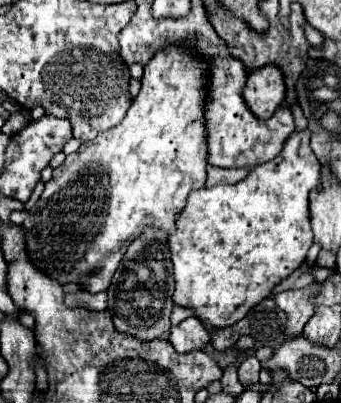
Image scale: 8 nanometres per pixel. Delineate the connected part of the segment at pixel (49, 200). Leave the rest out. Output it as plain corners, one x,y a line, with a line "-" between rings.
164,49
164,53
156,53
156,57
152,61
148,61
148,65
144,67
144,77
142,77
142,89
138,93
138,97
132,101
124,121
120,125
116,125
114,129
100,133
94,141
86,141
80,145
80,149
72,155
66,157
66,161
54,169
52,179
46,183
46,191
42,193
42,197
36,203
36,209
30,211
30,217
22,223
26,229
26,253
30,257
30,261
50,279
58,279
62,285
64,283
80,283
80,287
88,293
102,293
108,289
110,279
122,259
124,249
128,249
128,245
138,239
144,233
144,227
156,227
166,231
168,235
172,235
176,231
174,225
174,217
178,213
180,207
184,207
184,201
188,199
190,191
204,187
206,183
206,145
204,145
204,113
200,109
200,103
204,103
204,73
206,73
206,61
200,61
200,57
192,57
192,53
184,53
184,49

